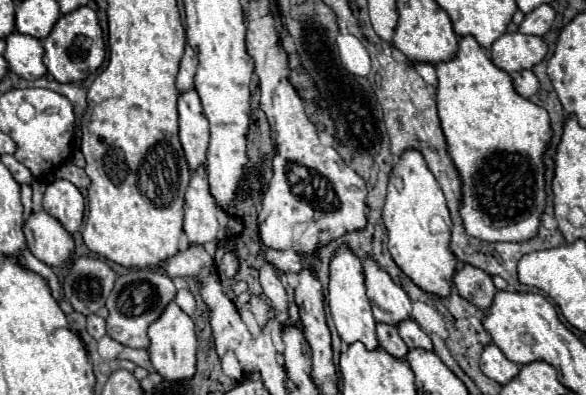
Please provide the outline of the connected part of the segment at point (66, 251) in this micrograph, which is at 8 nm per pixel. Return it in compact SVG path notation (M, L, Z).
M45 211L31 213L31 217L23 223L23 233L27 237L29 251L49 267L63 267L73 255L73 237Z

